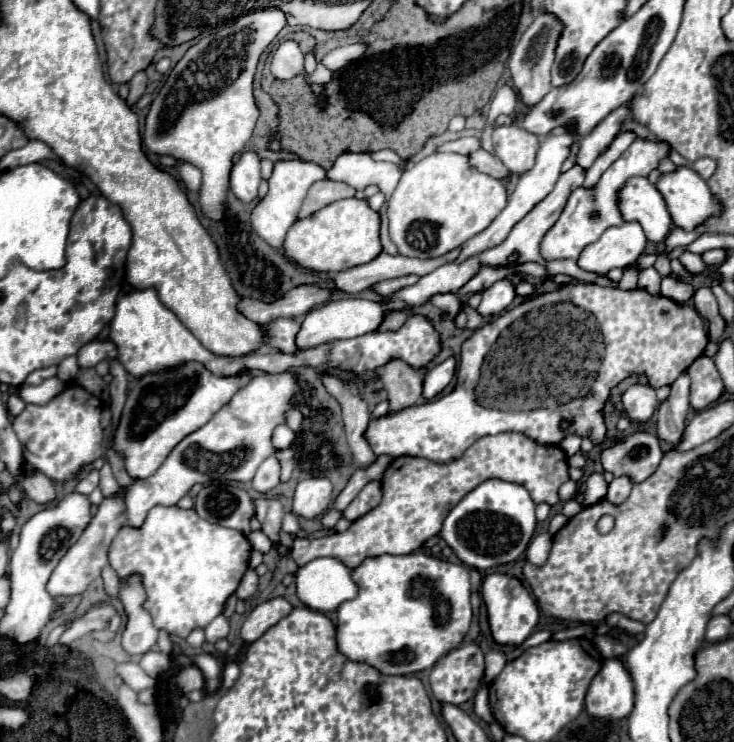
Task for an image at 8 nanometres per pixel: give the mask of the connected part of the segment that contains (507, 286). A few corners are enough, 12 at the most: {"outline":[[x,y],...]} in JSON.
{"outline":[[498,280],[482,292],[478,312],[504,312],[516,300],[514,282]]}

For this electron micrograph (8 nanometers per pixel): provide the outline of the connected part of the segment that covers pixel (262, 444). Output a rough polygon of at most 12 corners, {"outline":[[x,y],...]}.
{"outline":[[290,372],[254,376],[150,478],[108,440],[126,526],[194,484],[250,482],[296,396]]}

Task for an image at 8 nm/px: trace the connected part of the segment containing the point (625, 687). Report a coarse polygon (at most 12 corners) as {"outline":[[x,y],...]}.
{"outline":[[618,658],[602,662],[586,710],[620,720],[634,706],[632,678]]}

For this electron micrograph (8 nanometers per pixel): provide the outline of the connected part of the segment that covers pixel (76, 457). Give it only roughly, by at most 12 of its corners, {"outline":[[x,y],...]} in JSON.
{"outline":[[70,384],[28,404],[14,430],[36,468],[64,482],[100,458],[102,402]]}

